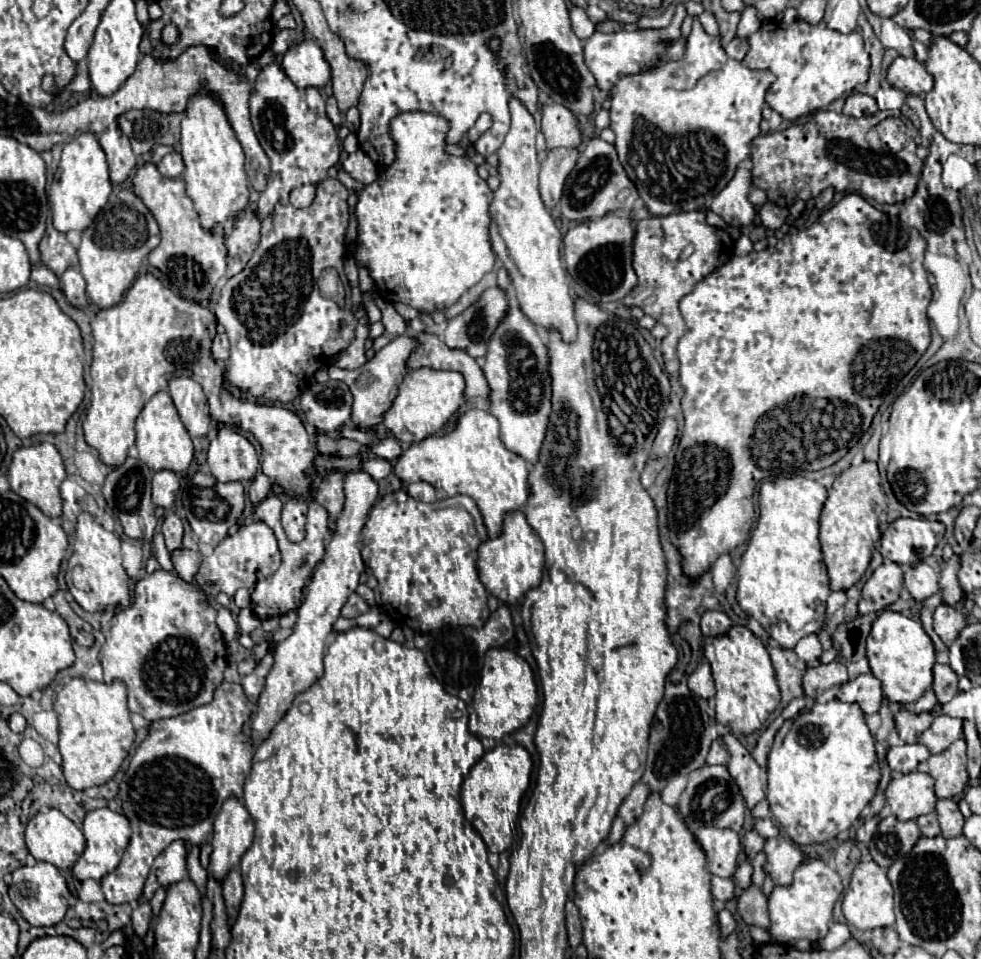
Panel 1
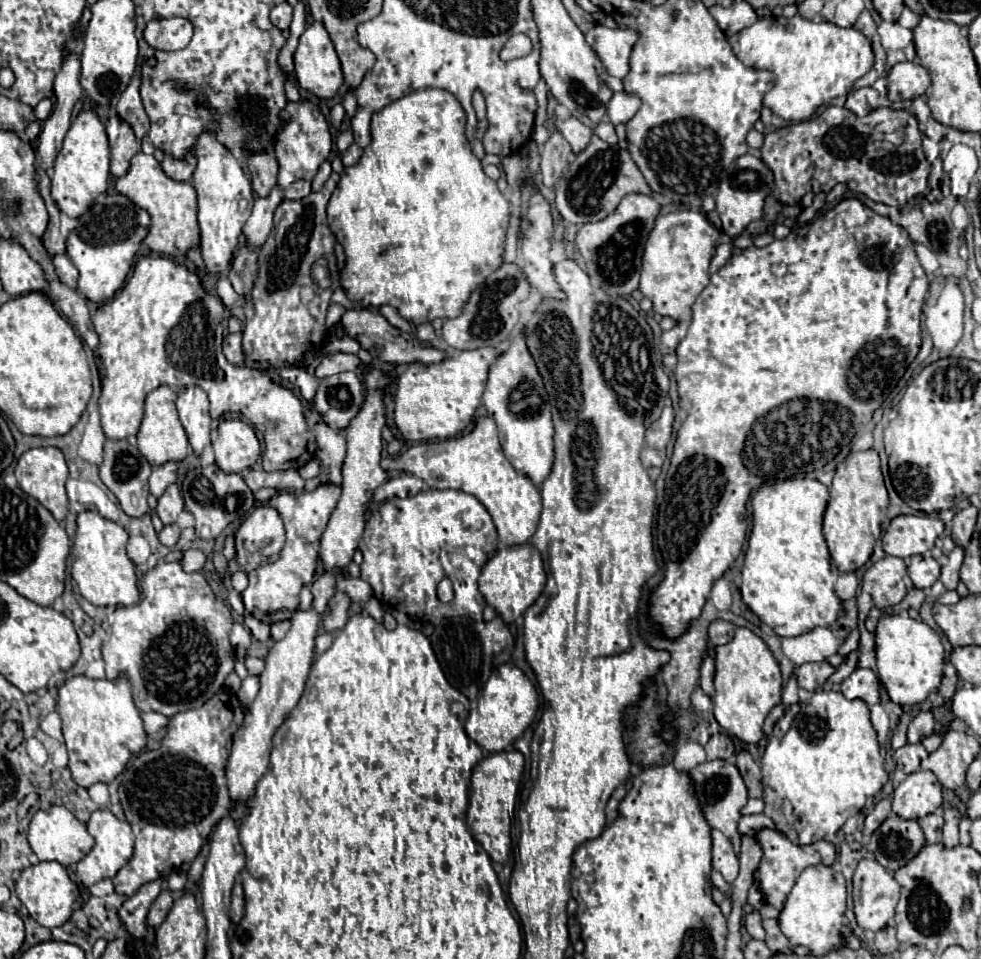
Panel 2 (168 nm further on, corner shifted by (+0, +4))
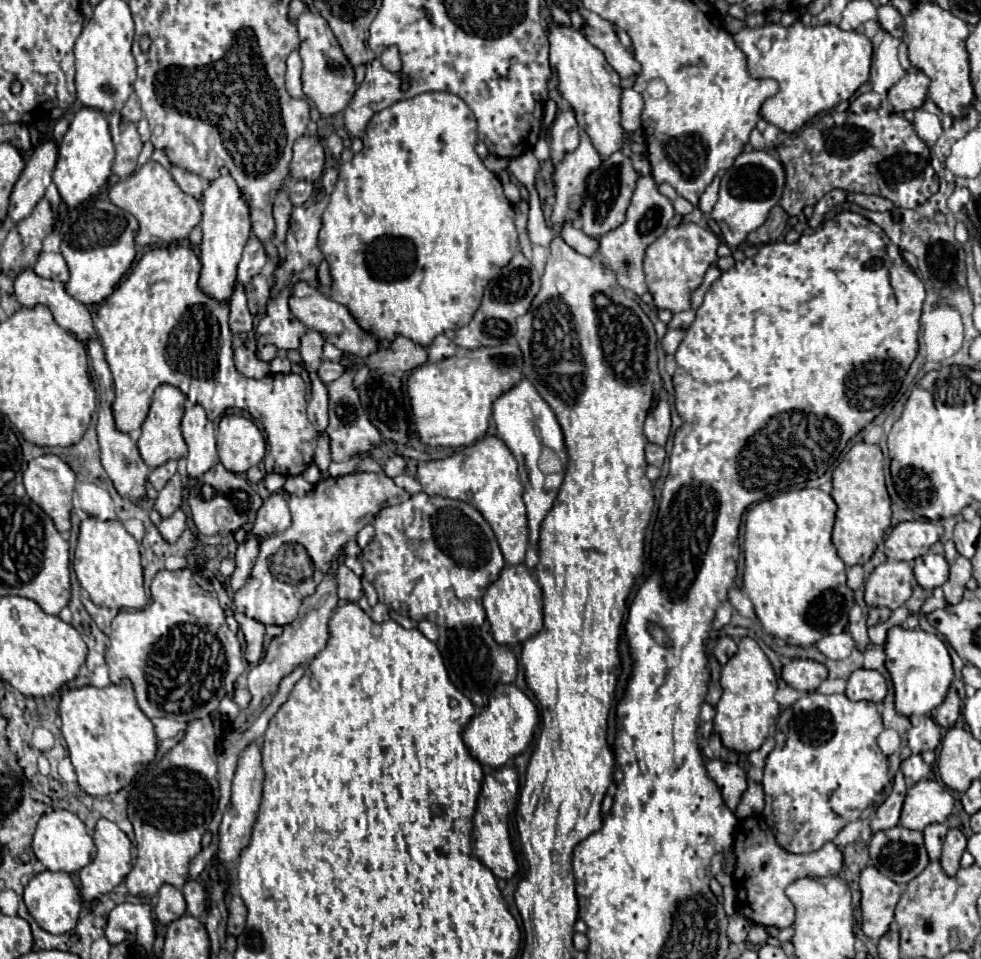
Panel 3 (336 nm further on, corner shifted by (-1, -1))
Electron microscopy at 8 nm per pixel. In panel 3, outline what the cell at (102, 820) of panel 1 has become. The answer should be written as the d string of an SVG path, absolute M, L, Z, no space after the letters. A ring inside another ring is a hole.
M100 818L98 820L96 830L94 830L94 844L98 848L94 862L80 870L80 882L82 882L80 894L88 902L98 900L100 896L112 892L120 882L124 882L126 874L132 868L132 844L130 844L128 836L114 822L106 820L106 818Z

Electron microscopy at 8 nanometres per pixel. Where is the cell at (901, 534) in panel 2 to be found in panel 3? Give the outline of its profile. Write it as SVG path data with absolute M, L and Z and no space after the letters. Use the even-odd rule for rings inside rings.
M900 522L886 538L886 554L894 560L912 562L924 556L942 536L942 526L932 522Z

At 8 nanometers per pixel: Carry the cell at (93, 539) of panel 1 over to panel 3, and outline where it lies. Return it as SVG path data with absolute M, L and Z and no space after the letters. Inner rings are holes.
M86 518L80 524L80 536L72 566L82 588L88 590L94 604L106 608L142 608L148 604L138 542L118 520L102 522L98 518Z

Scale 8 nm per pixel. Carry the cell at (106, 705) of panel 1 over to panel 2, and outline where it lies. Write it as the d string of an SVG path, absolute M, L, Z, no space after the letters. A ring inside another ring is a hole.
M85 675L69 677L59 687L57 711L63 719L69 771L81 787L91 787L97 781L111 783L125 769L129 757L139 753L147 743L141 713L131 699L131 683L127 677L119 677L119 681L89 679Z

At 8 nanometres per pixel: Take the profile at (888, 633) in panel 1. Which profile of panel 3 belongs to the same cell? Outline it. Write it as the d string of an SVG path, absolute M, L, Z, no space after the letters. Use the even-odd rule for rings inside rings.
M894 626L886 636L886 668L894 682L896 692L896 712L902 716L926 716L942 704L948 694L950 682L954 680L954 668L944 642L924 630L906 630Z

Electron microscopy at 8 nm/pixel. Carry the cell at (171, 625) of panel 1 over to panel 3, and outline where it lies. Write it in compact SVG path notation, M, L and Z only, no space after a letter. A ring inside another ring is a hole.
M182 568L176 572L160 570L154 576L150 590L152 604L140 610L120 610L112 620L110 648L106 650L110 680L118 684L122 678L130 678L134 684L136 702L148 718L166 716L188 724L192 720L210 716L224 696L234 694L234 684L246 670L246 658L242 654L238 636L228 630L224 610L218 604L212 584L196 568Z

